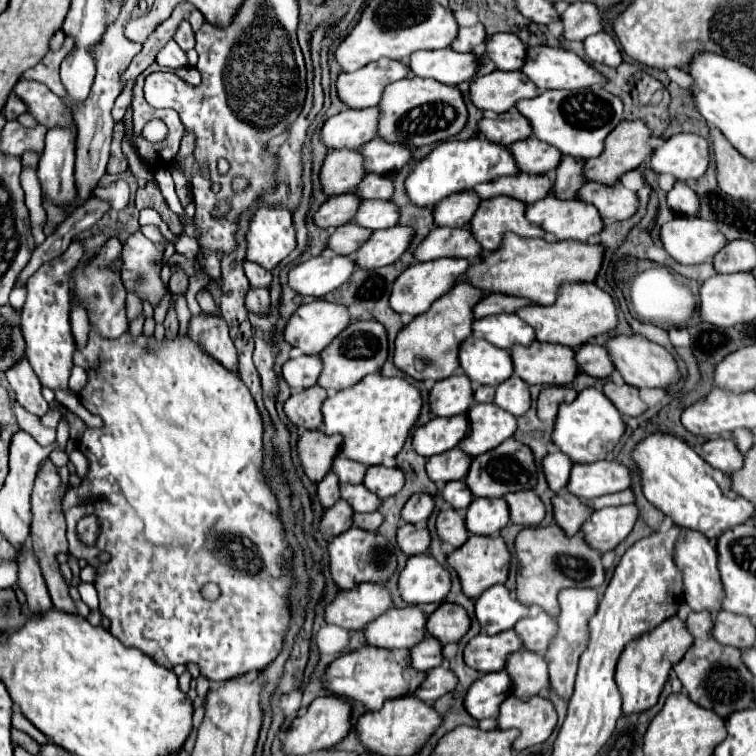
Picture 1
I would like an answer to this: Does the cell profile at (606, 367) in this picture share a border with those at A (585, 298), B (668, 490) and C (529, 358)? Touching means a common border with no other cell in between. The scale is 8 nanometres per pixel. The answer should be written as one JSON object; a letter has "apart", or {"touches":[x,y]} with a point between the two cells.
{"A":{"touches":[582,344]},"B":"apart","C":{"touches":[575,361]}}

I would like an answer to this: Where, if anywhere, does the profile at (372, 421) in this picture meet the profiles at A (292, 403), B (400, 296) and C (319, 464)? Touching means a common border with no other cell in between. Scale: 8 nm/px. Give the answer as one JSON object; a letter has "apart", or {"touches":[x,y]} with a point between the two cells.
{"A":{"touches":[321,412]},"B":"apart","C":{"touches":[333,434]}}

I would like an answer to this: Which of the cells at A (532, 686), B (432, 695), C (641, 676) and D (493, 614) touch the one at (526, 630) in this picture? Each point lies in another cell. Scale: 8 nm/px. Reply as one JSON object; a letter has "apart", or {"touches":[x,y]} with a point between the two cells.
{"A":{"touches":[532,650]},"B":"apart","C":"apart","D":{"touches":[519,620]}}

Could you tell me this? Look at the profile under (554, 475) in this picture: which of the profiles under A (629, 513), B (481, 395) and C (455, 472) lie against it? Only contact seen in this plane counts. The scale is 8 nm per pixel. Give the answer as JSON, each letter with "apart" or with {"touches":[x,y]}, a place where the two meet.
{"A":"apart","B":"apart","C":"apart"}

